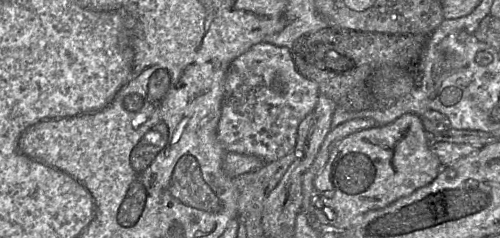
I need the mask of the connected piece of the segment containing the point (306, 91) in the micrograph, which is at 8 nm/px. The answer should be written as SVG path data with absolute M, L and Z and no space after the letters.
M269 43L253 45L229 66L217 137L226 153L252 155L265 163L276 161L293 150L300 123L312 113L319 97L318 85L304 78L296 69L290 49Z

